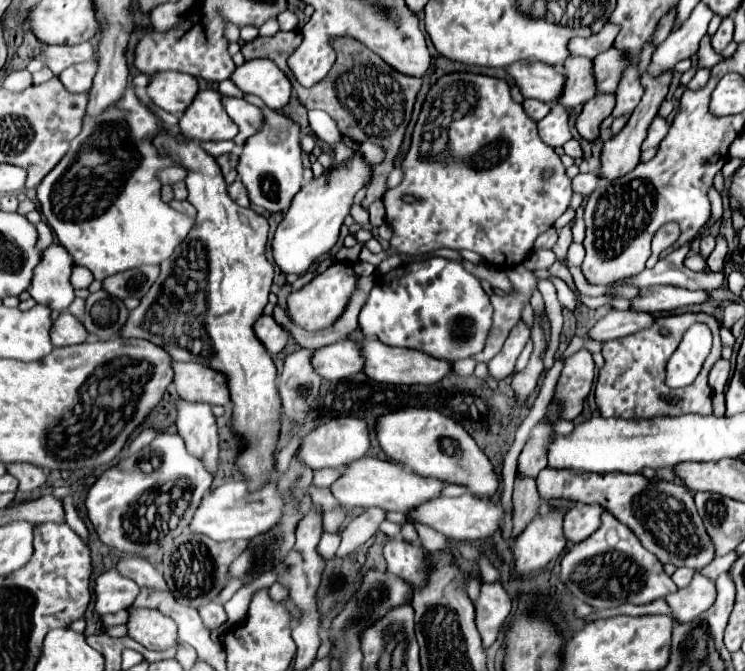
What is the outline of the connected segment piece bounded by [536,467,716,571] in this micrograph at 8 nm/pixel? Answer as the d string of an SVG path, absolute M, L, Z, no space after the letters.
M546 467L540 471L536 485L540 497L546 501L566 499L604 507L620 523L630 527L640 543L662 563L700 571L716 555L716 547L702 525L702 517L696 511L694 497L682 483L668 483L658 479L650 481L644 475L586 475L578 471L550 471Z

